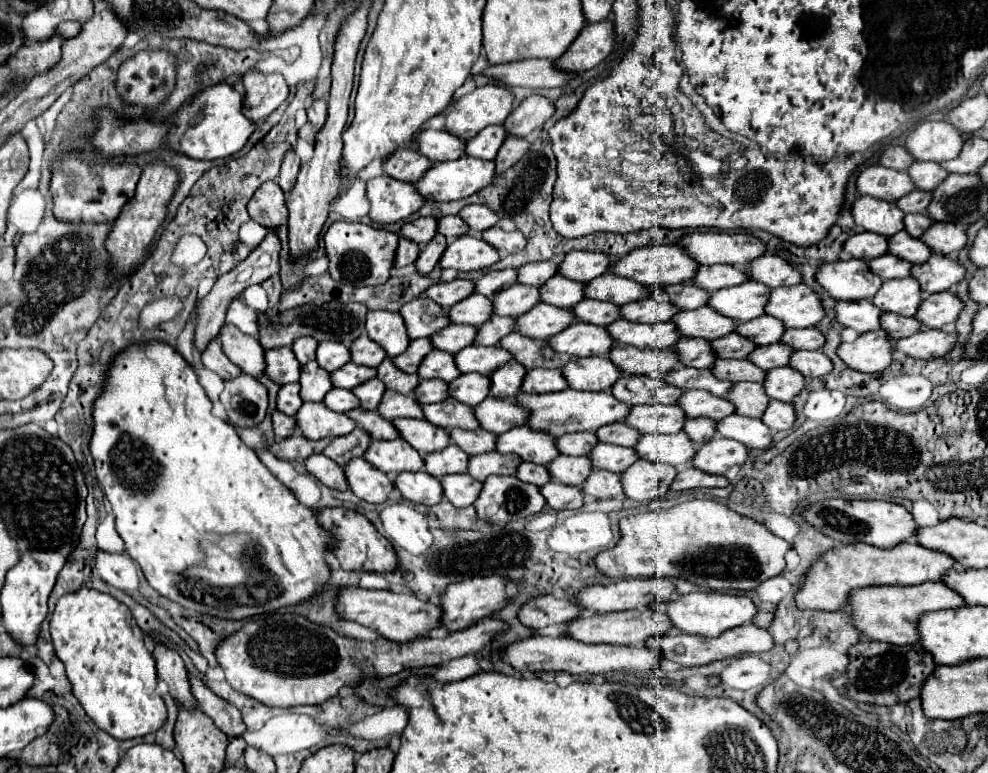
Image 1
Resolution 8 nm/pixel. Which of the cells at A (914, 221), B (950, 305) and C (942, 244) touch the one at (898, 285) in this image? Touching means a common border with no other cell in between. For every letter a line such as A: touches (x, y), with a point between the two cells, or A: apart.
A: apart
B: touches (919, 305)
C: apart

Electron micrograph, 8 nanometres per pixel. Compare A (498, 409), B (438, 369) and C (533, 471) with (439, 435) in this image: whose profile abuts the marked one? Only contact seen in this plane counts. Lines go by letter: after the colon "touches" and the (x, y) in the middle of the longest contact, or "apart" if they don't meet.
A: apart
B: apart
C: apart

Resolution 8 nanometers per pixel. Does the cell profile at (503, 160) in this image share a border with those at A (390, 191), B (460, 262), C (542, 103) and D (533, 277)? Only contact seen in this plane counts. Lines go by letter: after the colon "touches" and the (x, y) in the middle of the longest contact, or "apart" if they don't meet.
A: apart
B: apart
C: touches (517, 135)
D: apart

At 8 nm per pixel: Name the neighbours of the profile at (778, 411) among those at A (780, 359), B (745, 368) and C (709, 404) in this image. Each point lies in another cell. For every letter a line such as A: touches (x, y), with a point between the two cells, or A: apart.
A: apart
B: apart
C: apart

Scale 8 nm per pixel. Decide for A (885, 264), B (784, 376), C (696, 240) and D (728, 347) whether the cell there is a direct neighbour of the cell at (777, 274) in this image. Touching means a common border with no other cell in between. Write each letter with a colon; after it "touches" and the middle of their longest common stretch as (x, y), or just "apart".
A: apart
B: apart
C: touches (754, 257)
D: apart

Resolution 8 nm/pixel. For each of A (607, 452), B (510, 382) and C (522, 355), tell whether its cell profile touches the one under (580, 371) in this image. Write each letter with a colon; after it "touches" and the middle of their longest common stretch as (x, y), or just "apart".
A: apart
B: apart
C: touches (565, 363)

